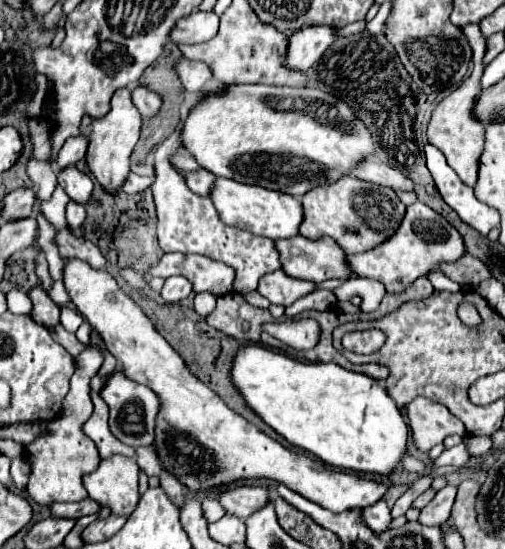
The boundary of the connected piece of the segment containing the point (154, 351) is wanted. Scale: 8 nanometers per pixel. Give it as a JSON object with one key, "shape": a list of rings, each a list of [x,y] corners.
{"shape":[[[66,260],[64,284],[74,306],[86,316],[88,324],[98,330],[106,350],[122,364],[124,374],[130,380],[152,388],[160,396],[162,406],[156,420],[154,444],[164,468],[192,492],[234,484],[242,478],[272,478],[338,514],[354,508],[362,510],[378,502],[388,490],[384,484],[328,468],[322,460],[312,460],[306,454],[282,446],[230,410],[216,392],[186,368],[178,352],[170,348],[170,344],[156,332],[150,318],[118,288],[116,280],[106,270],[94,270],[82,260]]]}

